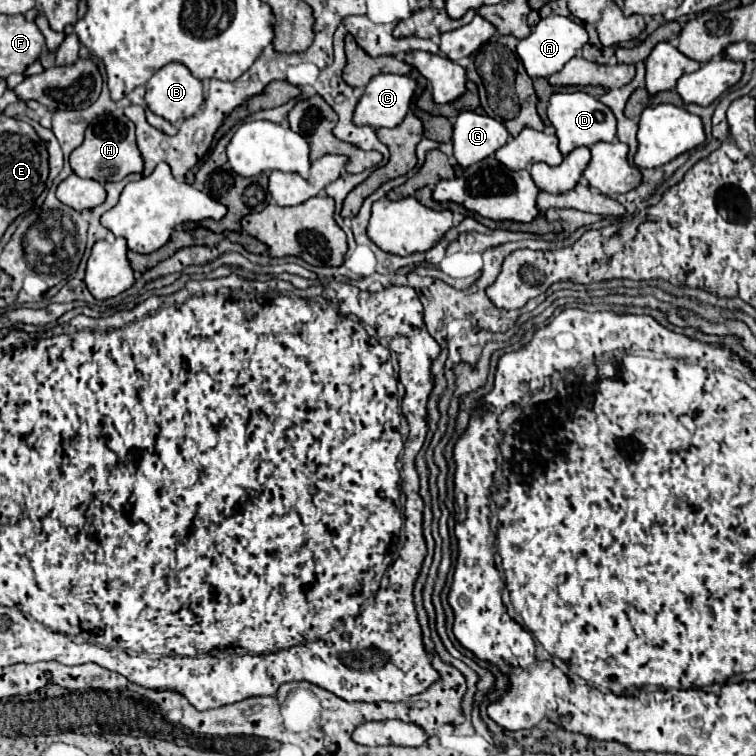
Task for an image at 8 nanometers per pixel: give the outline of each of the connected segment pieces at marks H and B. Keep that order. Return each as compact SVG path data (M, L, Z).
M114 118L114 120L96 120L88 126L84 142L70 154L70 166L74 174L80 178L92 178L102 184L106 182L120 182L128 174L136 174L144 170L142 154L136 146L134 138L134 124L126 118Z
M170 62L160 68L146 84L146 104L170 124L192 118L204 102L200 80L180 62Z

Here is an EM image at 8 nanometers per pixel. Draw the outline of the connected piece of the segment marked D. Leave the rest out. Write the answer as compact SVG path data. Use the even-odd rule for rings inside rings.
M558 92L550 96L548 120L556 128L560 152L566 156L578 146L594 146L596 142L612 142L616 138L616 118L608 106L584 92Z

